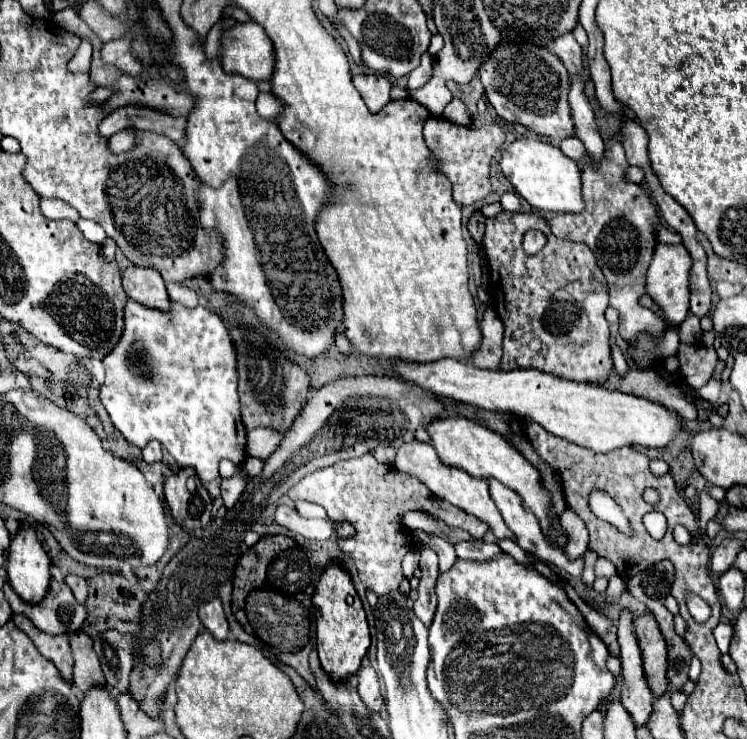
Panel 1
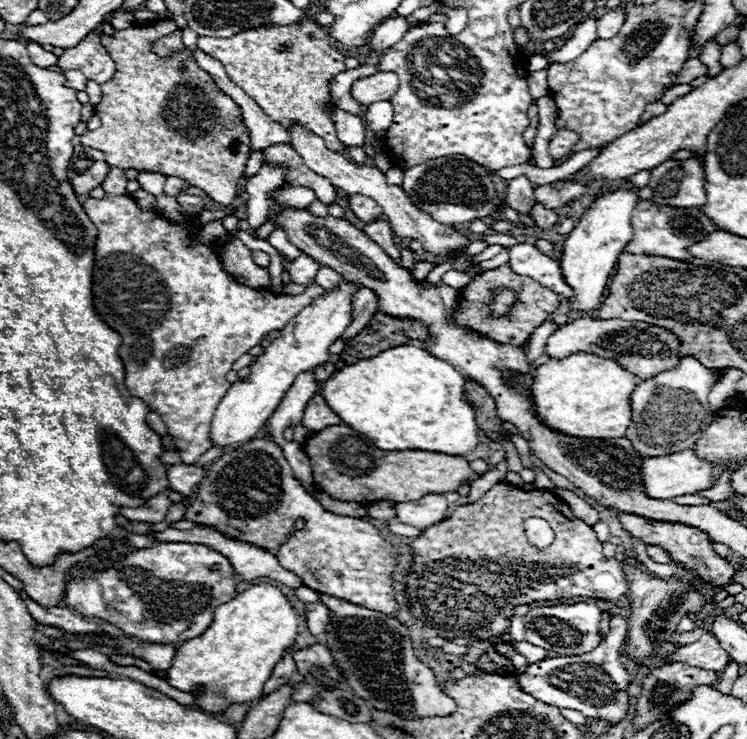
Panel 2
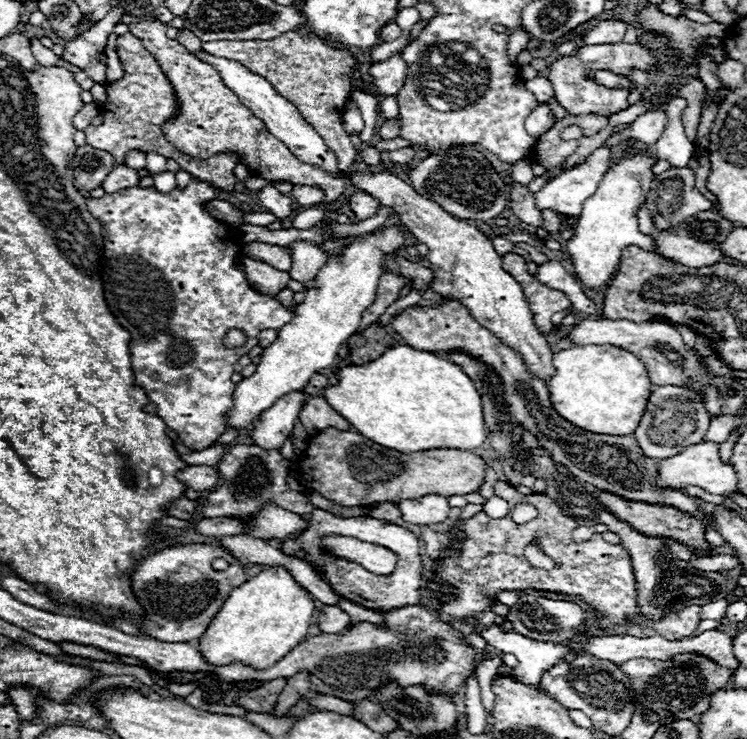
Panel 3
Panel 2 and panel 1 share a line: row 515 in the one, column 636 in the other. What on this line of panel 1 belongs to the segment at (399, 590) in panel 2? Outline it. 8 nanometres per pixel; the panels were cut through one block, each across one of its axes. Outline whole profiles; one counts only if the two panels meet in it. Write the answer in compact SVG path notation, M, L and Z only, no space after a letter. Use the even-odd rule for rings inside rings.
M604 142L604 154L598 162L588 160L582 170L582 190L586 200L586 210L582 214L558 214L550 220L552 234L558 238L566 238L572 242L584 242L596 256L596 262L600 270L606 276L608 290L610 290L610 306L620 312L620 334L626 342L634 342L634 338L640 332L650 332L652 336L660 336L666 328L666 322L662 316L658 316L652 308L646 308L640 304L640 298L646 294L644 282L646 282L646 270L650 266L654 248L656 248L656 226L660 222L660 214L646 194L646 190L640 184L630 184L624 178L624 172L628 168L622 142Z

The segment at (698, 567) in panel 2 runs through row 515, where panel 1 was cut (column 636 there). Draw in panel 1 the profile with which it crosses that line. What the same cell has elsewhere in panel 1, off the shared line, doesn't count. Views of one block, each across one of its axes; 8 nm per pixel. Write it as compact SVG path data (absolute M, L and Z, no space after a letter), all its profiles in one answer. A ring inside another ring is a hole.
M642 614L634 618L634 630L642 648L644 656L644 672L650 682L650 688L654 696L660 696L668 688L668 652L666 652L666 642L664 636L660 634L660 628L656 626L656 618L652 614Z

